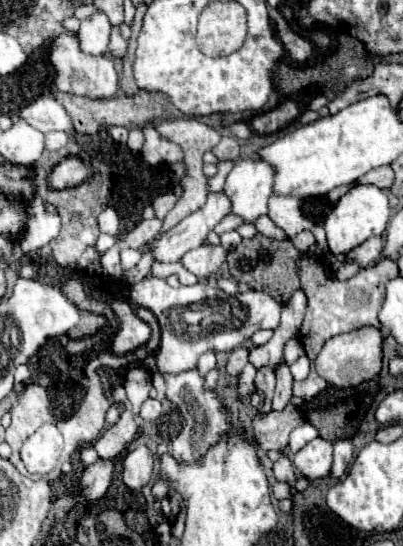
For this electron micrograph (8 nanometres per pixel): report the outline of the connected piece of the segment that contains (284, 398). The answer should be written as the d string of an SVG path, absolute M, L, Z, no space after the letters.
M282 363L278 369L276 369L276 391L274 391L274 397L272 397L272 407L276 411L282 411L290 399L294 397L292 395L292 375L290 375L290 369Z

